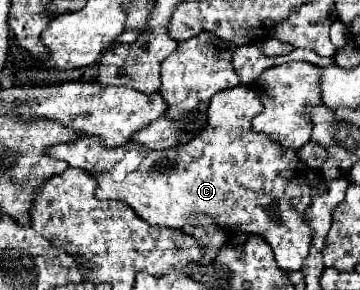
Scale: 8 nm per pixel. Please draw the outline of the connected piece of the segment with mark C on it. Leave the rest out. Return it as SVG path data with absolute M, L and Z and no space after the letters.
M239 84L231 90L223 90L211 98L207 110L207 126L187 144L179 144L169 150L147 150L147 146L137 146L137 142L127 142L127 146L107 148L99 138L79 138L69 144L57 144L47 150L53 158L65 160L73 168L83 168L93 174L99 182L97 198L101 200L121 200L127 202L139 218L151 226L169 226L179 228L183 222L195 222L199 214L205 214L215 220L225 232L231 234L259 234L275 252L275 260L281 270L293 272L301 270L309 246L311 246L311 228L303 222L303 210L311 206L313 188L319 184L323 190L325 178L321 172L309 168L299 160L297 150L287 150L285 146L275 146L267 134L257 134L251 130L255 114L263 112L263 104L255 90Z

